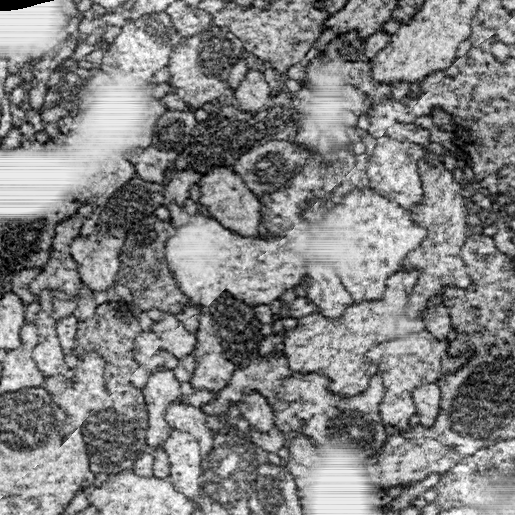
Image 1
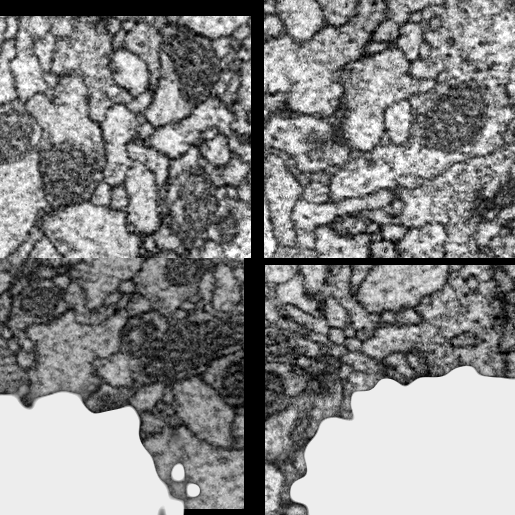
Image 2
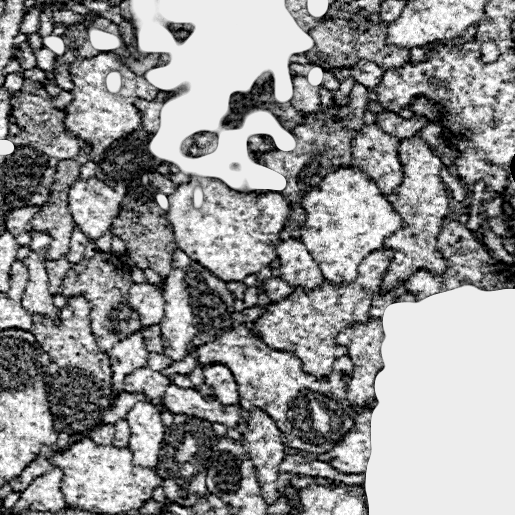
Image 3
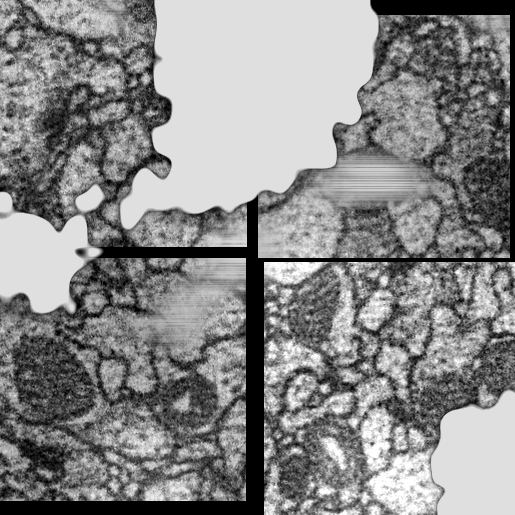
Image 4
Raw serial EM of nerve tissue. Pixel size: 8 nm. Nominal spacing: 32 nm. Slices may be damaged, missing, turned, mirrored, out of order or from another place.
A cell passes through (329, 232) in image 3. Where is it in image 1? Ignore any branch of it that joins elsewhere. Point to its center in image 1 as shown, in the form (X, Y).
(369, 236)

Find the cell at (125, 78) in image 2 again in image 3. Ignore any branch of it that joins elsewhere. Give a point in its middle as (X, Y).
(146, 300)

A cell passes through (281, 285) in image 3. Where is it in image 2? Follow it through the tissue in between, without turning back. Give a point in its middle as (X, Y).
(270, 27)

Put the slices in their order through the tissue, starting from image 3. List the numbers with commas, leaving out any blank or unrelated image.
3, 4, 1, 2

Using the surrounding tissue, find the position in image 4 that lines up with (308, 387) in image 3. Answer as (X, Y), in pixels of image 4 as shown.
(194, 373)

